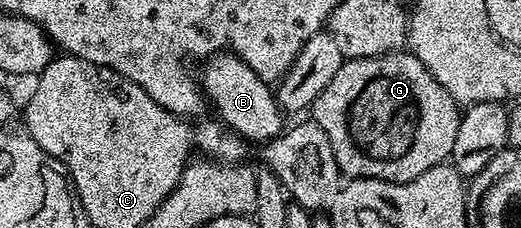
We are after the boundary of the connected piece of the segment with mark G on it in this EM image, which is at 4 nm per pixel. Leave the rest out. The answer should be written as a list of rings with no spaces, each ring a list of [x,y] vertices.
[[[411,52],[383,54],[377,58],[347,59],[338,68],[334,80],[330,80],[330,84],[326,84],[326,88],[322,88],[322,92],[312,101],[310,107],[311,121],[316,122],[318,128],[322,128],[322,132],[326,132],[326,140],[330,140],[330,148],[334,152],[336,167],[340,169],[341,175],[345,179],[377,178],[383,182],[399,183],[413,182],[415,178],[422,176],[422,172],[447,163],[451,159],[454,140],[458,137],[458,124],[460,123],[461,113],[461,107],[454,100],[454,96],[450,96],[450,92],[446,92],[446,88],[442,88],[442,84],[438,84],[438,80],[434,80],[434,76],[430,76],[426,64],[422,64],[422,60],[418,60],[415,54]]]

